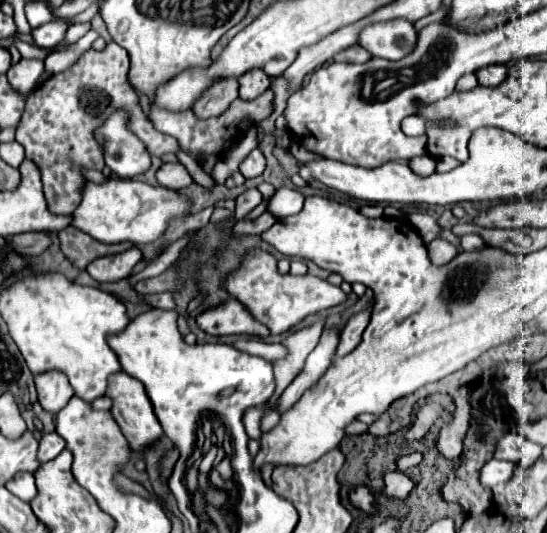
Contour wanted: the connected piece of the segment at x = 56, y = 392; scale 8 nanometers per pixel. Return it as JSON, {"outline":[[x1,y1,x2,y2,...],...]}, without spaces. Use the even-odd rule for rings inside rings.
{"outline":[[48,372,34,378,36,390,38,390,38,402,44,410,58,414,62,406,68,404,68,400,74,396,74,390,68,382,68,378,60,372]]}

